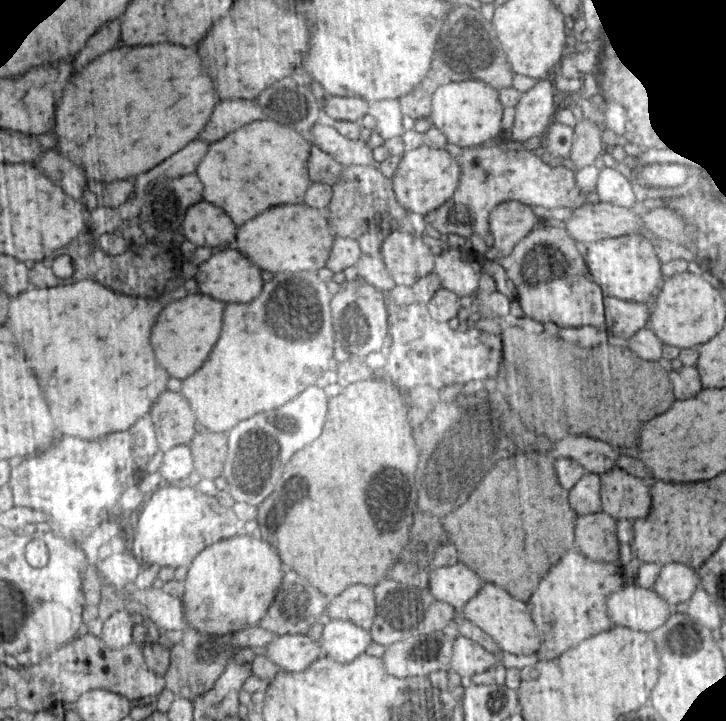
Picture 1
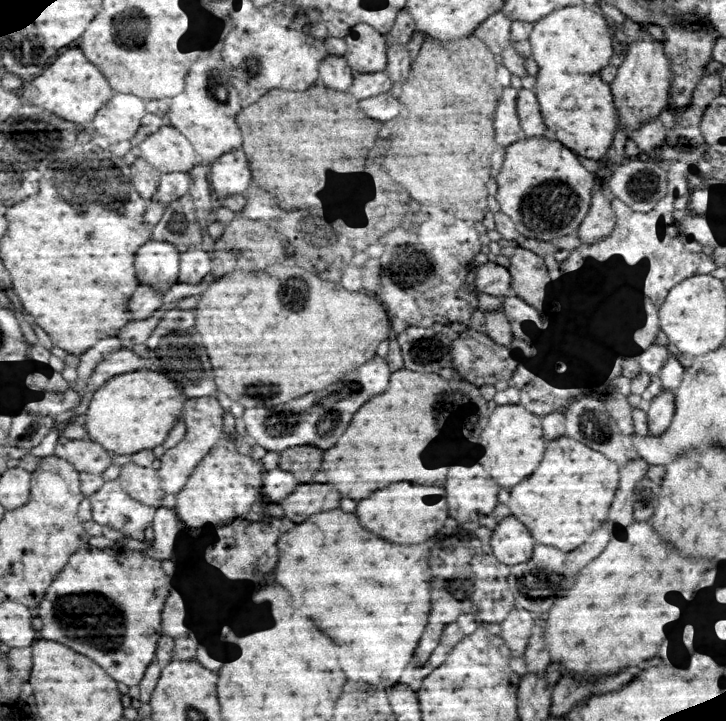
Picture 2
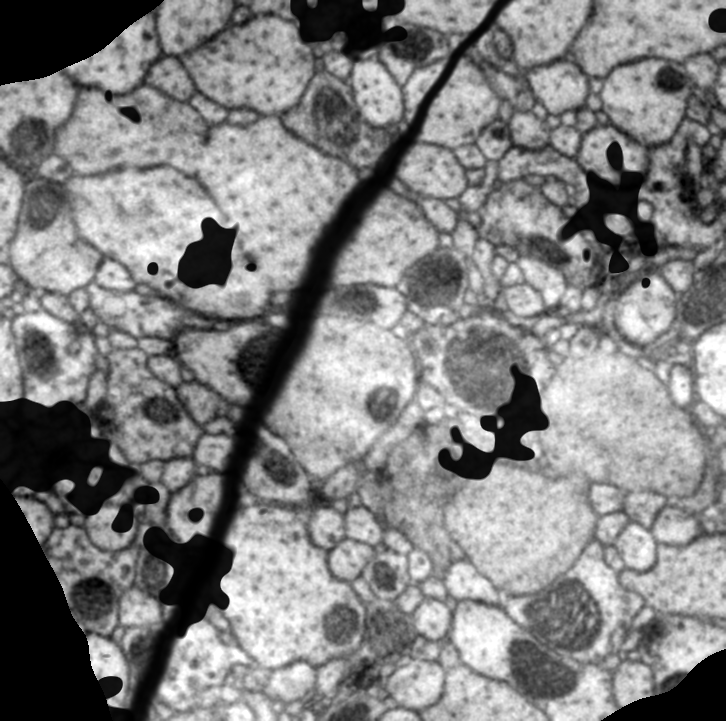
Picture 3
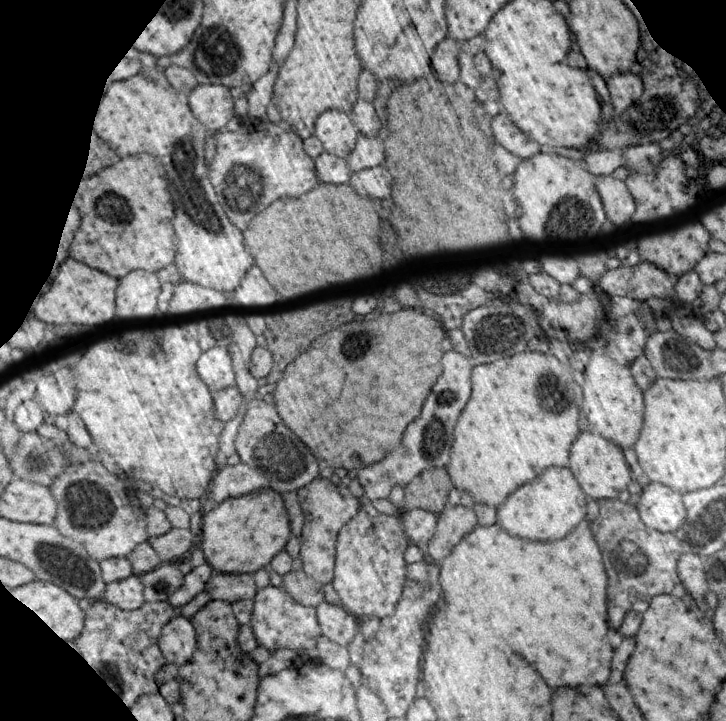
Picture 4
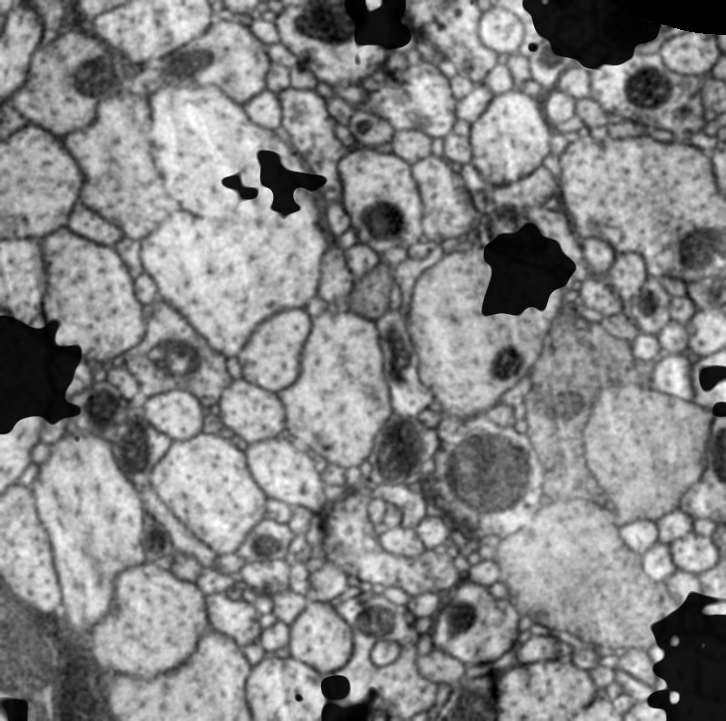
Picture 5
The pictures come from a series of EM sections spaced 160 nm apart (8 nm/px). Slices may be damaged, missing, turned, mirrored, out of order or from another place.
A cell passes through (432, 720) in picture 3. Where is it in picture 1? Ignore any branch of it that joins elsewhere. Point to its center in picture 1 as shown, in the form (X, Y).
(571, 704)

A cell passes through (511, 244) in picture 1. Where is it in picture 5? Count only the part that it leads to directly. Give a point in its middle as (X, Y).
(437, 667)

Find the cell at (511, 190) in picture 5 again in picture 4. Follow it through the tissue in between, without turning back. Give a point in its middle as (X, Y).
(231, 481)

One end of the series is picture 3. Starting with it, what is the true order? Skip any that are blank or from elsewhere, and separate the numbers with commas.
3, 5, 4, 2, 1

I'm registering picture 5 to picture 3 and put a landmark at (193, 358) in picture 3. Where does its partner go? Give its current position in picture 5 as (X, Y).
(361, 158)

